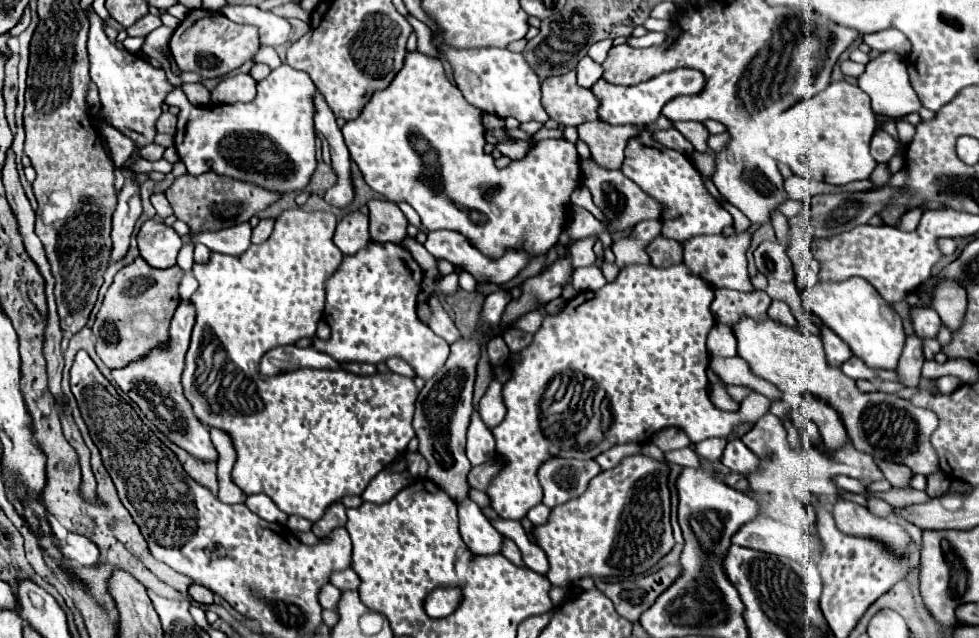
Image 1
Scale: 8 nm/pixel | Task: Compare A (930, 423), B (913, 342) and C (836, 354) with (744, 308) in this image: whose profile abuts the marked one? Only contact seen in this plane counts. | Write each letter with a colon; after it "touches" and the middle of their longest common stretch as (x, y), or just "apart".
A: touches (748, 317)
B: apart
C: apart

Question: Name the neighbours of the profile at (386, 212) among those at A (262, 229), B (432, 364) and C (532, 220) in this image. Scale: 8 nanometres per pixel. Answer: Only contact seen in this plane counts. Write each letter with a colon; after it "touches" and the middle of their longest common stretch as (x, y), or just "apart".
A: apart
B: touches (385, 242)
C: touches (390, 201)

